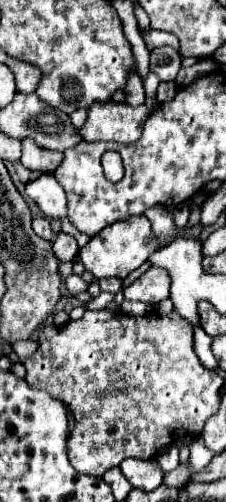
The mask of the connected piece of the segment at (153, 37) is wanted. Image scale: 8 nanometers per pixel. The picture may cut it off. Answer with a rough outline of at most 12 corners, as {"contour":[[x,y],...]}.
{"contour":[[152,29],[142,35],[151,52],[169,45],[180,50],[174,34]]}

